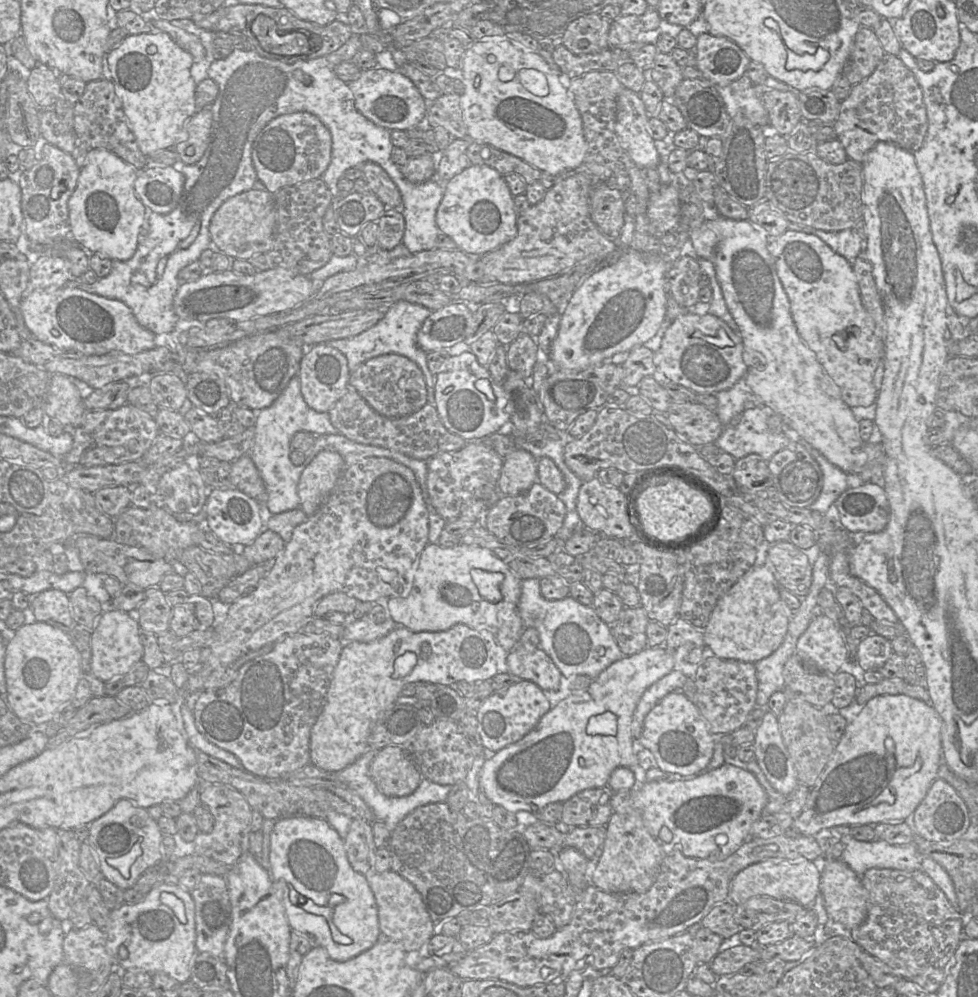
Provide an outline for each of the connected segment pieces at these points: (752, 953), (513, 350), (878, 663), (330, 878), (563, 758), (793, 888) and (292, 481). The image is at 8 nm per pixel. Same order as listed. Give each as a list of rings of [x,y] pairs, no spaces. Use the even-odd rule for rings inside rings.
[[[724,941],[720,952],[712,959],[709,966],[717,976],[739,973],[747,964],[760,961],[761,947],[744,946],[739,941]]]
[[[520,334],[507,346],[507,361],[510,370],[521,375],[525,380],[530,380],[534,365],[539,361],[539,348],[535,337]]]
[[[871,633],[857,646],[857,663],[864,671],[879,670],[893,653],[891,643],[886,638]]]
[[[291,817],[277,820],[270,840],[270,864],[273,879],[282,880],[283,905],[291,929],[307,937],[313,947],[321,946],[333,960],[344,962],[369,950],[378,942],[379,935],[381,934],[378,906],[368,878],[352,868],[346,855],[344,840],[325,819]],[[288,883],[291,883],[298,893],[307,899],[311,899],[319,906],[327,906],[332,894],[336,893],[344,896],[344,902],[334,907],[333,923],[342,934],[351,938],[352,943],[350,945],[343,945],[335,942],[324,917],[311,914],[303,910],[299,905],[294,905],[289,899]]]
[[[665,644],[660,647],[647,646],[637,654],[623,656],[595,678],[589,688],[572,692],[568,698],[558,703],[524,738],[499,750],[490,759],[485,756],[480,772],[480,785],[483,792],[493,804],[502,806],[511,813],[527,811],[539,816],[550,803],[564,803],[583,790],[607,786],[616,768],[631,767],[638,763],[631,733],[634,711],[645,690],[674,670],[674,667],[675,659]],[[607,711],[614,713],[617,717],[617,734],[615,736],[588,735],[586,728],[590,718]]]
[[[821,856],[814,861],[805,858],[767,859],[741,870],[729,887],[729,901],[739,905],[754,896],[769,896],[777,900],[791,901],[803,907],[811,907],[820,892]]]
[[[296,375],[269,407],[257,412],[255,442],[249,456],[266,487],[267,500],[262,509],[267,514],[278,514],[300,506],[298,483],[306,466],[295,466],[290,460],[291,439],[300,431],[310,432],[316,436],[339,433],[331,423],[328,412],[316,412],[304,401],[299,376]]]

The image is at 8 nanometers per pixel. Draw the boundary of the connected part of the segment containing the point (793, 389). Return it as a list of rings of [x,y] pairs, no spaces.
[[[717,210],[712,211],[706,226],[714,230],[719,239],[712,262],[726,306],[740,331],[748,388],[774,414],[783,418],[797,439],[819,451],[845,473],[859,473],[866,454],[858,422],[842,400],[839,387],[798,334],[788,296],[767,249],[769,237],[748,219],[725,218]]]

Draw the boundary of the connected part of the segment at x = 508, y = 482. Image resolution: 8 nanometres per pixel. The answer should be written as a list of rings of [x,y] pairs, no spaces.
[[[518,448],[504,458],[498,491],[501,495],[525,493],[538,479],[538,462],[528,451]]]

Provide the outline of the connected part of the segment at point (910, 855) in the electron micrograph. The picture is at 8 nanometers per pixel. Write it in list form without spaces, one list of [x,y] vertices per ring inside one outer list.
[[[850,835],[841,836],[844,844],[841,861],[846,863],[859,877],[871,868],[887,868],[903,871],[922,869],[923,856],[914,843],[893,845],[875,839],[859,841]]]

